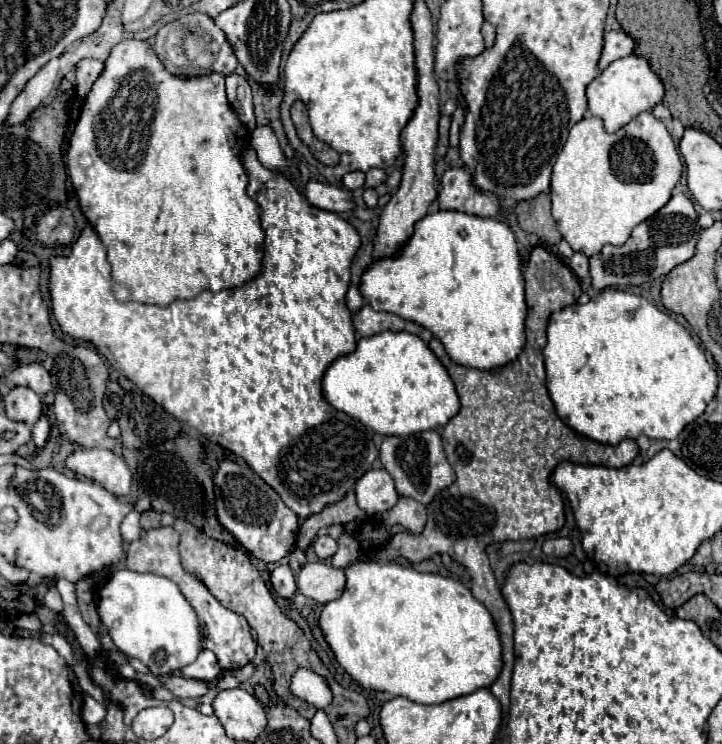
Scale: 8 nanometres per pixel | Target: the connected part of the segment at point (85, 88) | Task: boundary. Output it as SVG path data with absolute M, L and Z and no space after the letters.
M84 58L84 60L80 60L76 64L76 82L74 82L74 88L76 88L76 92L82 98L90 92L94 80L102 74L102 70L104 70L104 64L100 60L94 60L94 58Z

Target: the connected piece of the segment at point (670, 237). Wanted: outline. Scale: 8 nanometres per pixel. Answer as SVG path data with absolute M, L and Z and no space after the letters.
M676 194L654 216L638 224L622 246L604 246L598 254L590 256L590 276L594 290L608 286L640 286L654 278L666 276L674 266L690 260L698 242L700 226L696 222L694 204L688 196Z

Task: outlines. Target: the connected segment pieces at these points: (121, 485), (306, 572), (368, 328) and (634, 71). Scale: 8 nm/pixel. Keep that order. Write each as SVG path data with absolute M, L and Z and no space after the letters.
M76 448L66 458L66 468L80 476L86 476L112 492L114 496L128 496L132 484L132 472L124 458L112 450L102 448Z
M312 562L302 566L296 584L298 592L320 604L326 604L330 600L336 600L344 592L346 576L344 570L334 568L332 564Z
M364 304L358 310L358 314L352 316L352 324L360 336L374 336L374 334L384 332L384 330L404 330L404 332L420 336L426 342L432 340L432 334L426 328L422 328L410 320L404 320L400 316L388 314L388 312L376 312L368 304Z
M634 54L612 62L586 88L588 110L592 116L598 116L604 120L606 132L616 132L618 128L628 124L632 118L636 118L640 112L652 110L654 104L662 102L662 96L664 96L664 86L660 78L652 72L652 68L648 66L644 58Z

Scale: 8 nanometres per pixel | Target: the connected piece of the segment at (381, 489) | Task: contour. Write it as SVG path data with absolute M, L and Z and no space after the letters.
M370 468L370 472L364 472L362 478L358 478L358 484L354 490L356 490L358 508L372 516L390 510L400 498L396 494L394 480L384 468L380 470Z

